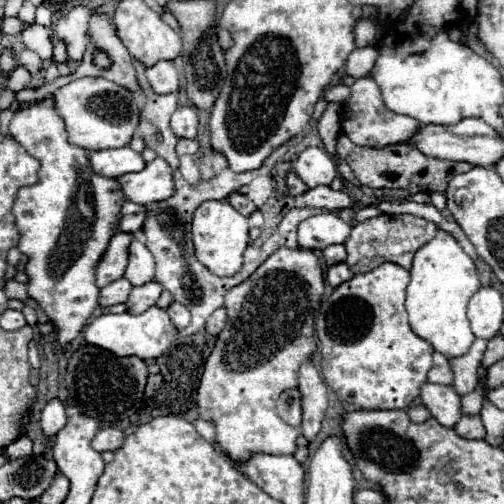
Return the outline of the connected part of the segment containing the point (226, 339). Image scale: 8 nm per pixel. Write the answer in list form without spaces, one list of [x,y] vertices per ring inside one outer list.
[[[280,248],[276,250],[264,264],[258,266],[258,270],[246,278],[242,284],[230,288],[226,292],[226,310],[228,310],[228,322],[224,326],[224,330],[220,332],[214,348],[212,348],[212,354],[208,356],[206,360],[206,368],[204,368],[204,374],[200,378],[200,386],[198,386],[198,392],[196,392],[196,408],[198,408],[198,414],[202,420],[208,420],[214,424],[216,428],[216,442],[218,446],[234,460],[240,460],[240,462],[248,462],[254,454],[294,454],[296,452],[296,438],[300,436],[300,430],[286,424],[278,412],[276,412],[276,400],[280,396],[280,392],[288,390],[288,388],[296,388],[298,386],[298,368],[308,362],[312,358],[312,354],[316,352],[316,340],[314,340],[314,314],[316,314],[316,308],[320,304],[320,298],[324,294],[324,276],[322,276],[322,266],[318,262],[318,256],[312,252],[312,250],[304,250],[304,248]]]

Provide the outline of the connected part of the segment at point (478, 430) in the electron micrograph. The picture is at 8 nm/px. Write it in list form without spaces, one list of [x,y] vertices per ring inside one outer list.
[[[462,416],[456,422],[454,432],[462,438],[468,438],[468,440],[480,440],[480,438],[486,436],[486,430],[484,430],[484,424],[482,424],[480,416]]]

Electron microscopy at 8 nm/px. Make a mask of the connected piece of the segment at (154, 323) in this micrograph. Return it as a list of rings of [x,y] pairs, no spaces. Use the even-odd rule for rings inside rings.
[[[152,306],[138,316],[128,314],[128,312],[124,312],[124,314],[102,314],[86,326],[84,340],[88,344],[108,348],[116,356],[140,356],[142,360],[152,360],[152,358],[162,356],[170,348],[176,334],[178,334],[178,330],[176,330],[174,322],[170,320],[168,312],[158,308],[158,306]]]

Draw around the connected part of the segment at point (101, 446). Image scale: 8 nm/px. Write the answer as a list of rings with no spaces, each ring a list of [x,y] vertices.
[[[104,428],[96,434],[96,438],[92,440],[92,448],[98,452],[104,450],[118,450],[124,444],[124,432],[118,428]]]

